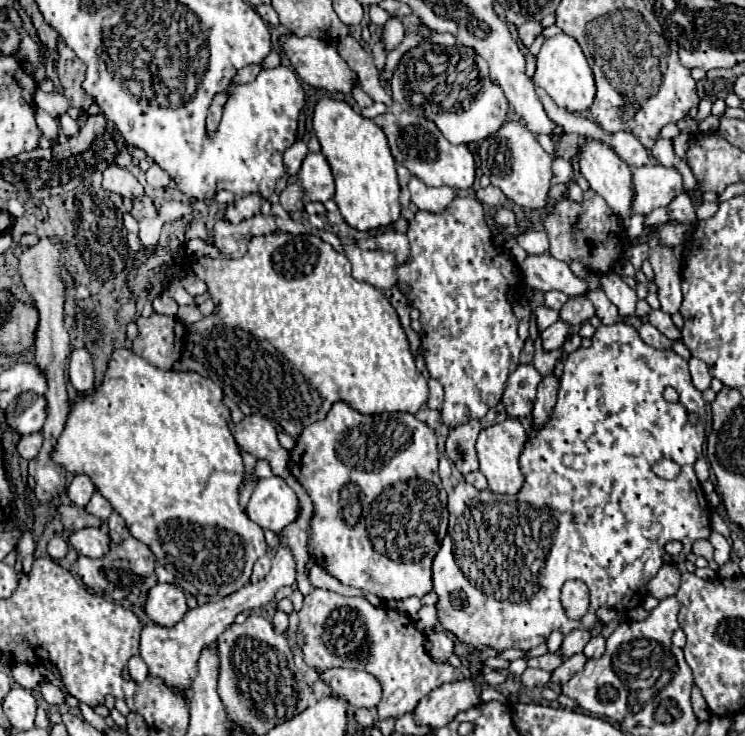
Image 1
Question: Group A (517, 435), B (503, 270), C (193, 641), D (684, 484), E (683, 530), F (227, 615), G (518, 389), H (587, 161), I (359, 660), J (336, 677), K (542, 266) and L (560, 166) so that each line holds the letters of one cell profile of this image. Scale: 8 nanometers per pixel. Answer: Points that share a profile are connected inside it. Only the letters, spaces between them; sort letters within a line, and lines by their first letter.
A
B
C F
D E
G
H
I
J
K
L

